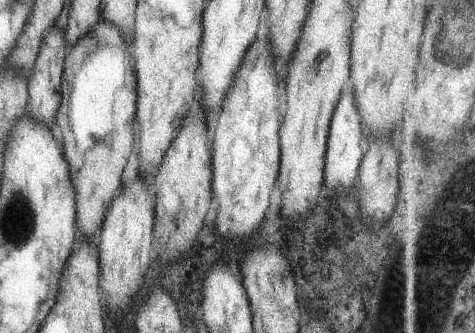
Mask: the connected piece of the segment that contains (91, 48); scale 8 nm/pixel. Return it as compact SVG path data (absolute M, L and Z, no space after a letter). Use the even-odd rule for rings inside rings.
M101 18L67 50L64 59L55 129L74 189L75 225L83 240L91 240L97 228L100 229L111 200L121 188L119 176L133 149L131 125L135 115L136 80L130 64L130 47L120 31Z

